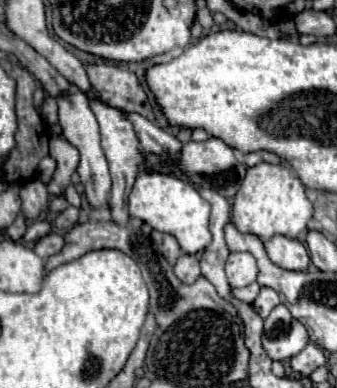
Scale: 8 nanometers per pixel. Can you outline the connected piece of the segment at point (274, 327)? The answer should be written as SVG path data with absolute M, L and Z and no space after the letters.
M276 305L264 319L264 349L270 359L290 359L308 345L308 333L284 305Z

